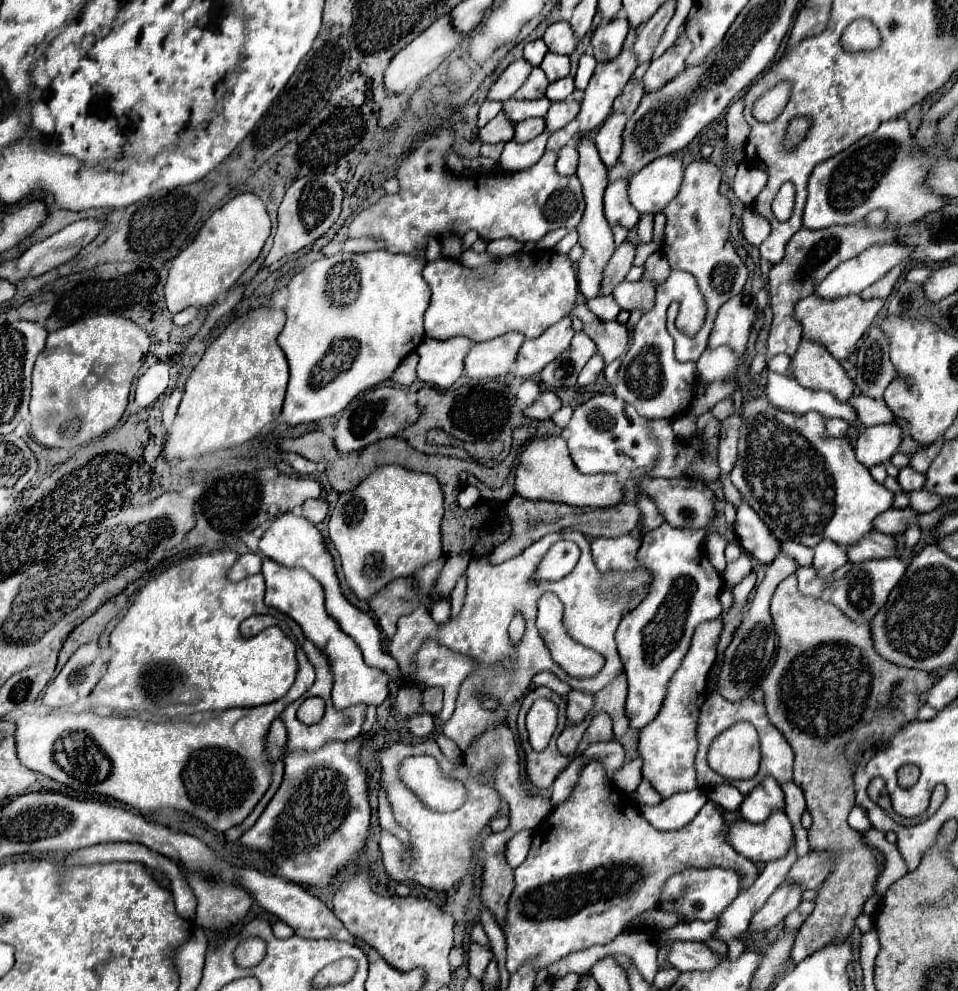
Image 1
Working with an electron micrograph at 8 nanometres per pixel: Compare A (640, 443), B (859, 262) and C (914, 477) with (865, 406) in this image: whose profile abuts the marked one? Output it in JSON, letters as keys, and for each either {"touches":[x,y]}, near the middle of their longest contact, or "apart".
{"A":"apart","B":"apart","C":"apart"}

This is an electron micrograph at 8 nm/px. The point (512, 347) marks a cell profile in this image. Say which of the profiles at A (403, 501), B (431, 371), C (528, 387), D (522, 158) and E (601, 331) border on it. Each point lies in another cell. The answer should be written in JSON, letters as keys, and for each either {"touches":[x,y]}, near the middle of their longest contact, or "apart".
{"A":"apart","B":{"touches":[464,359]},"C":"apart","D":"apart","E":"apart"}

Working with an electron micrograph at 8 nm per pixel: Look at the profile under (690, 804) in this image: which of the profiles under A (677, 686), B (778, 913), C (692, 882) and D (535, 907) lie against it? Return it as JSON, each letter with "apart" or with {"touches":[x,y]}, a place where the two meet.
{"A":{"touches":[680,792]},"B":"apart","C":"apart","D":{"touches":[669,829]}}

